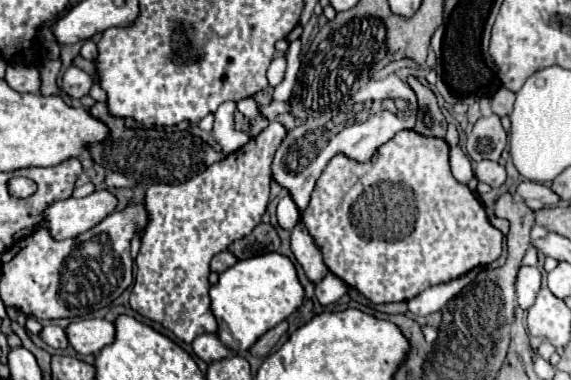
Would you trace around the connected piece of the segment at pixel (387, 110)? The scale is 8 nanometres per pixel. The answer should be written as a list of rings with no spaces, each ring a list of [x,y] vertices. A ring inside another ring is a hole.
[[[388,75],[380,81],[370,81],[366,87],[356,91],[338,109],[338,113],[328,113],[318,119],[306,121],[306,125],[302,127],[294,127],[276,151],[272,175],[282,187],[290,191],[290,195],[294,195],[294,203],[298,203],[298,209],[304,211],[306,203],[310,201],[314,183],[318,181],[318,175],[324,171],[326,163],[334,155],[344,153],[346,157],[358,163],[370,161],[374,151],[382,143],[390,141],[400,129],[414,129],[416,113],[416,95],[408,83],[400,81],[398,75]]]

